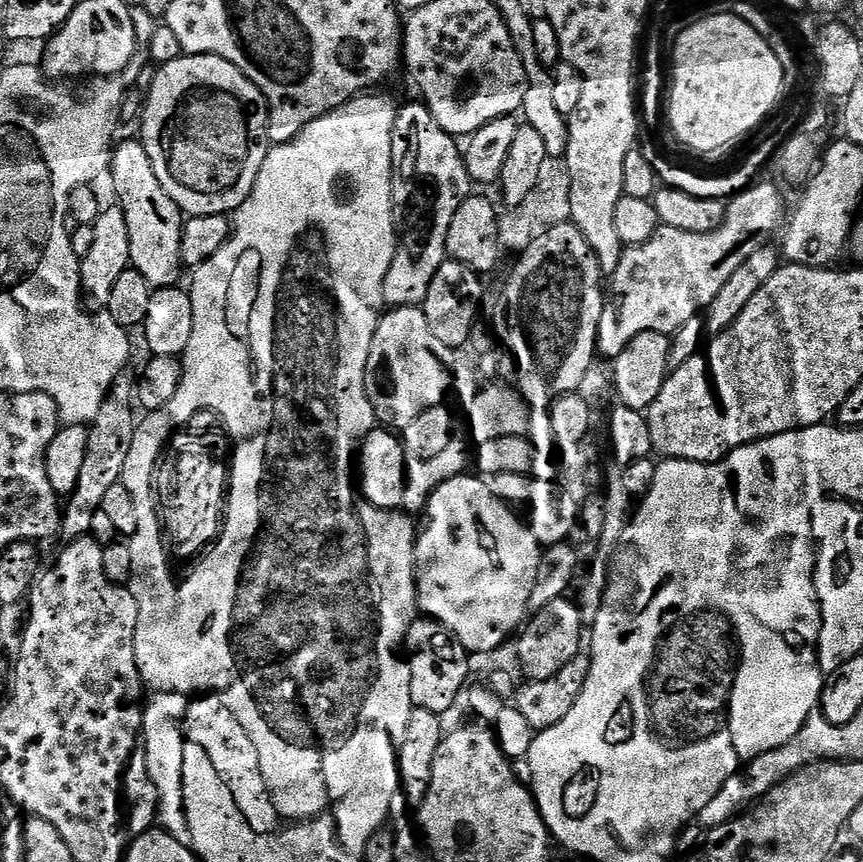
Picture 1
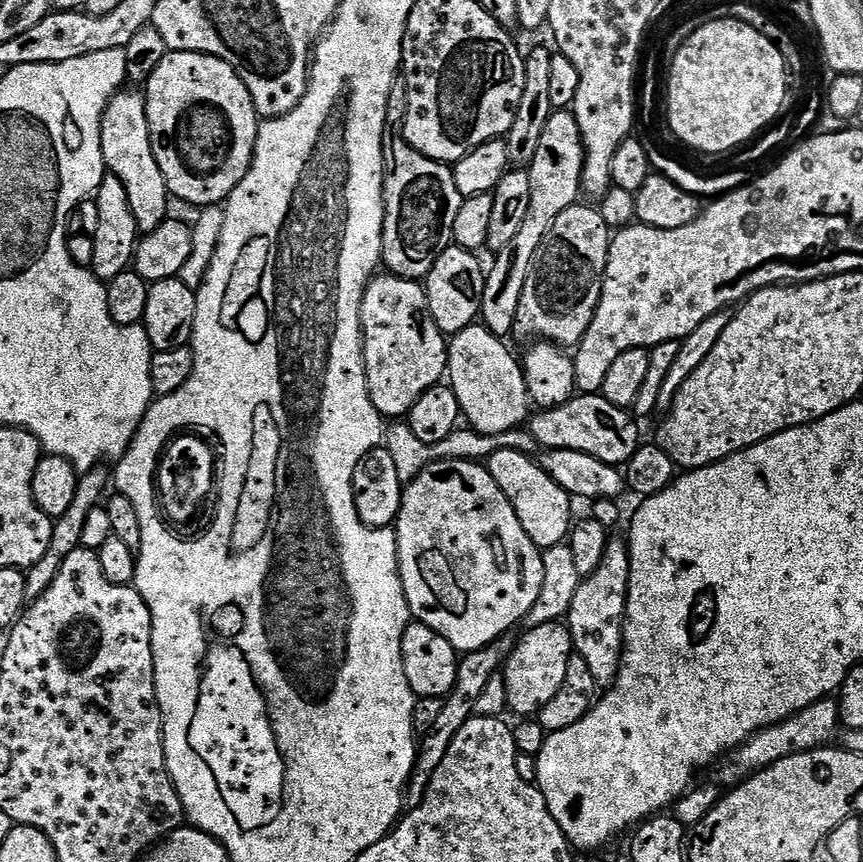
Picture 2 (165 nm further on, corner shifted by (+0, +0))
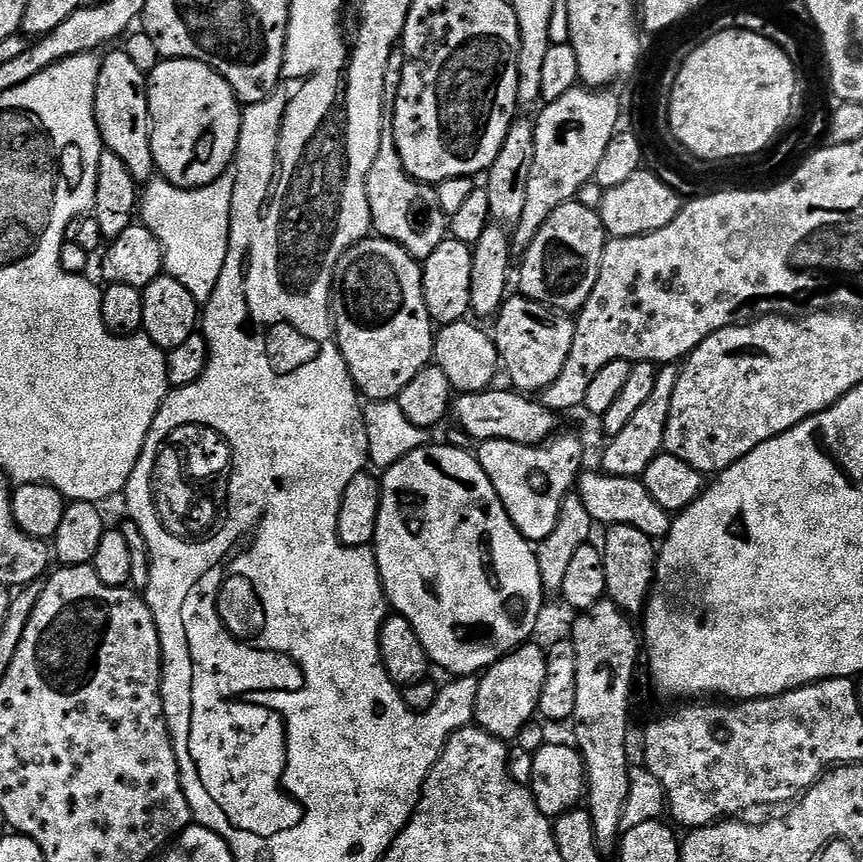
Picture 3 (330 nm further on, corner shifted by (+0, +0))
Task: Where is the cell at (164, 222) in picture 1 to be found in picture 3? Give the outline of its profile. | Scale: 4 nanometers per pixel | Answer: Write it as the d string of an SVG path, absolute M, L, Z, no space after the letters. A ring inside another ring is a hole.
M125 50L112 52L108 57L105 55L101 59L94 110L103 147L118 154L118 158L126 162L126 170L130 170L137 182L152 180L156 172L156 163L152 153L148 118L148 76L144 70L134 66L133 59Z

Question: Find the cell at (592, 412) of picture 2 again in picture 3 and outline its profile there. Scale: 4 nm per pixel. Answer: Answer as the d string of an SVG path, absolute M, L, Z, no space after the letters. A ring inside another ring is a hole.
M515 390L508 392L466 392L457 395L454 400L454 420L460 423L460 428L475 442L486 440L505 440L540 446L556 428L557 413L545 408L539 399Z

